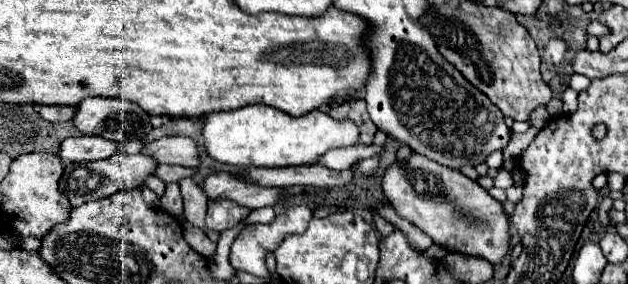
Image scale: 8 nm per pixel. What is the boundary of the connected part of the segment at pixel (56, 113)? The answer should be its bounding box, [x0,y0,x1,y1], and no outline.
[40,105,76,123]

